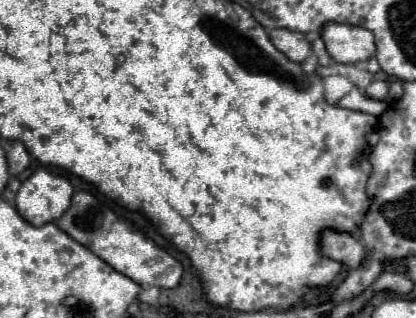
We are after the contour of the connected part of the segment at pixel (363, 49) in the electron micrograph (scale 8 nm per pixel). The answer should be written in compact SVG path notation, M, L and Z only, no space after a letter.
M329 22L321 30L321 38L329 56L341 64L369 60L375 54L373 34L361 26Z

